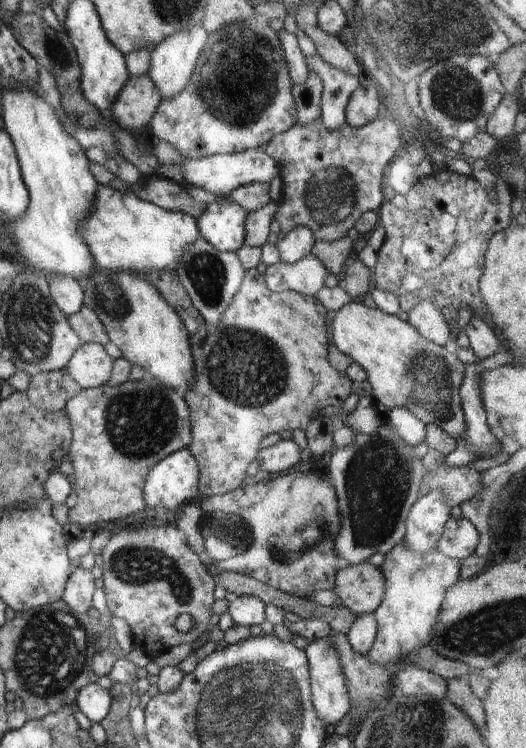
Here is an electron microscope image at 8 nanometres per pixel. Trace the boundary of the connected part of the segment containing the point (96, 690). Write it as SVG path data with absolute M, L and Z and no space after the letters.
M98 682L78 691L75 710L82 711L91 722L100 722L110 710L111 696Z

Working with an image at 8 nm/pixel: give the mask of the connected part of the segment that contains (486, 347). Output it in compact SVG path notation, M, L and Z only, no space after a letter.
M472 316L465 327L464 334L468 337L470 348L482 361L502 350L496 331L482 317Z

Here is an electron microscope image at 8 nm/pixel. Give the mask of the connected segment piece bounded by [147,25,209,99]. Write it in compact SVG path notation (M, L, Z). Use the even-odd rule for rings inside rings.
M202 25L194 26L182 32L176 32L174 36L164 38L158 46L155 46L151 51L151 63L148 76L154 82L162 99L178 96L190 80L194 72L196 61L200 56L200 52L204 50L206 42L208 42L209 34L204 30Z

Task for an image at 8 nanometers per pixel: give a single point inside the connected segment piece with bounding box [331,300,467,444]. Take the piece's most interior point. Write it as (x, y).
(405, 370)

